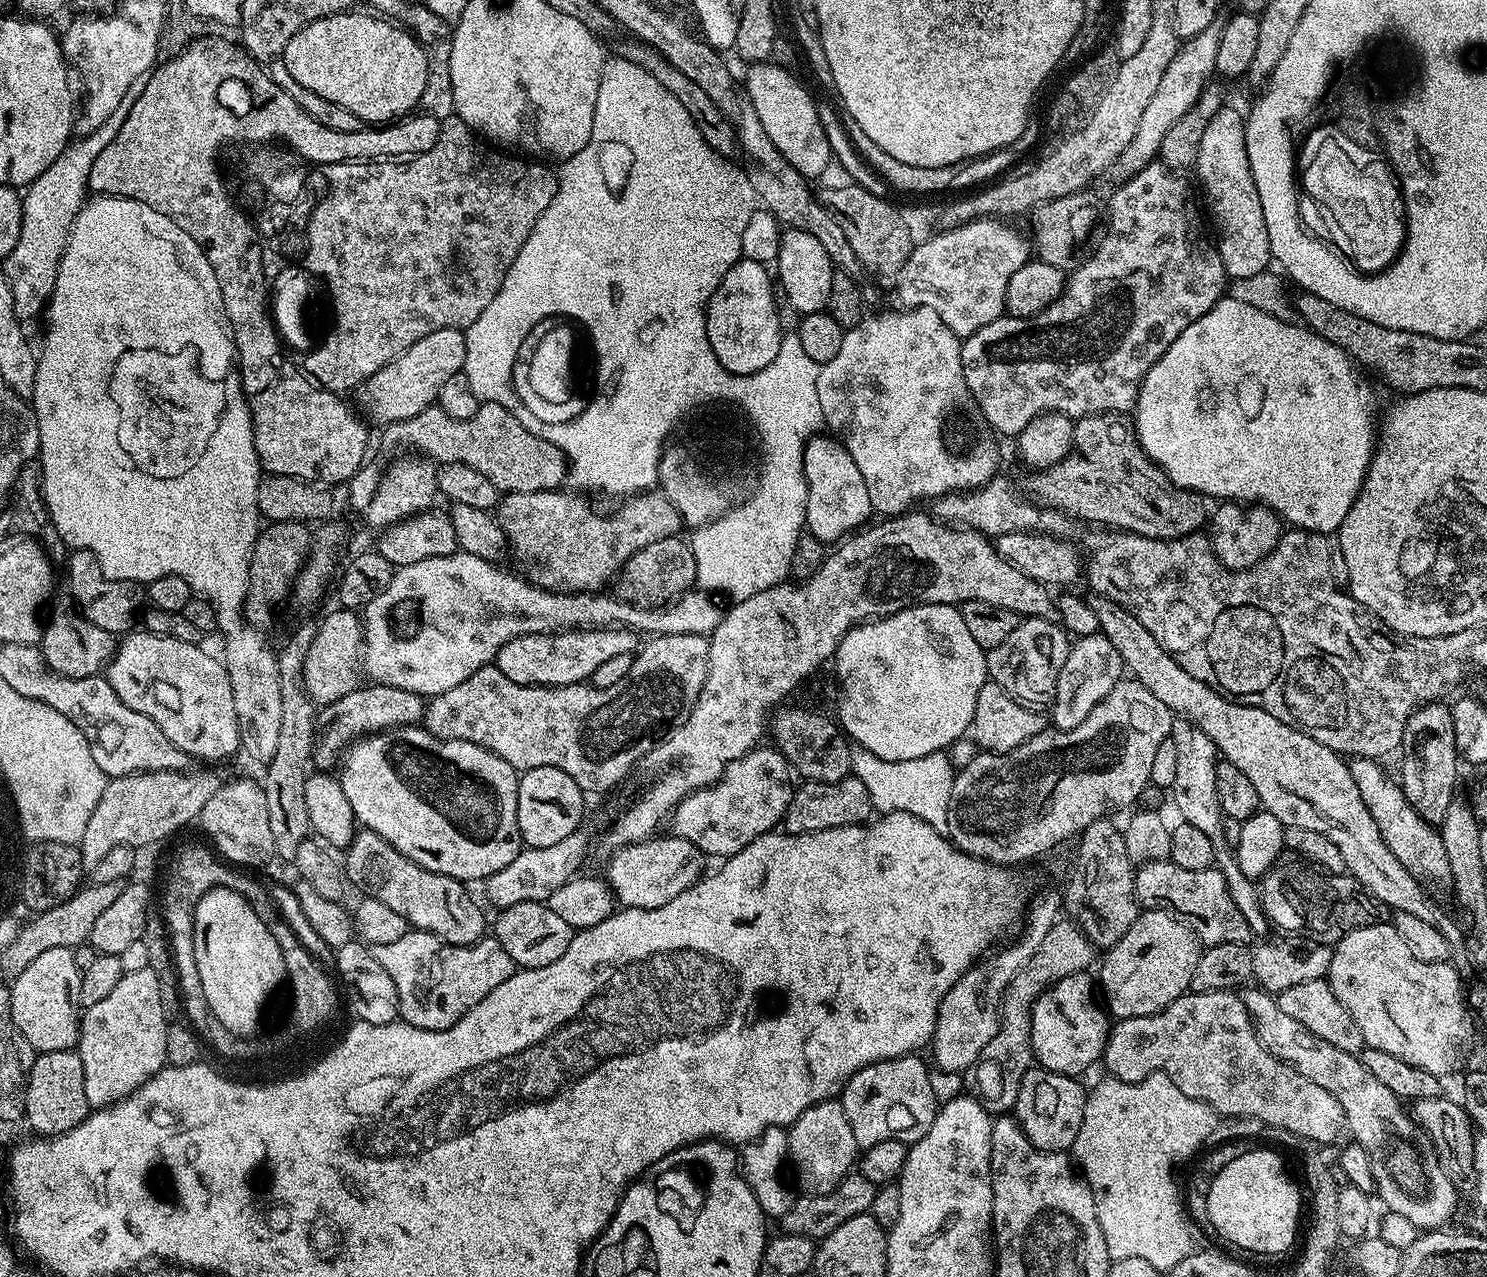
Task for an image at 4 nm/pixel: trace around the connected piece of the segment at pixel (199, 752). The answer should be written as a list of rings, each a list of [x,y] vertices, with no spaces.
[[[133,630],[121,640],[115,645],[106,679],[130,710],[146,714],[189,758],[224,760],[241,751],[230,678],[217,657],[216,661],[203,652],[200,644],[143,630]]]

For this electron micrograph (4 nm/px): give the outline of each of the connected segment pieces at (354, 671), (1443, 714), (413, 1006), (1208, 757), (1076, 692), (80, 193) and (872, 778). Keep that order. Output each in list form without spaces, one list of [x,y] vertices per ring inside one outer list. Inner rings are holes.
[[[342,607],[335,611],[316,624],[314,642],[310,642],[304,663],[304,689],[317,706],[337,702],[362,684],[364,626],[361,617],[355,611]]]
[[[1433,702],[1417,708],[1416,713],[1406,722],[1398,752],[1401,755],[1398,783],[1406,802],[1428,824],[1438,826],[1458,794],[1455,792],[1458,753],[1454,742],[1451,707],[1444,702]]]
[[[410,930],[398,938],[398,942],[390,942],[387,946],[373,944],[371,950],[382,970],[390,974],[394,990],[398,990],[399,1019],[410,1026],[435,1032],[454,1026],[454,1022],[478,1006],[494,986],[502,986],[506,978],[518,971],[510,954],[502,950],[492,934],[473,944],[447,944],[429,932]]]
[[[1176,718],[1172,722],[1170,739],[1178,753],[1178,766],[1174,773],[1174,782],[1170,789],[1172,804],[1180,811],[1179,819],[1185,824],[1194,826],[1194,830],[1202,830],[1206,838],[1213,842],[1224,840],[1222,813],[1218,802],[1218,786],[1214,782],[1218,751],[1214,742],[1196,728],[1190,721]]]
[[[1103,634],[1079,637],[1069,647],[1068,657],[1062,666],[1062,674],[1058,674],[1056,699],[1050,705],[1050,713],[1052,712],[1052,720],[1050,716],[1051,727],[1060,732],[1065,732],[1066,730],[1074,730],[1074,726],[1086,722],[1086,714],[1090,714],[1090,710],[1094,710],[1094,706],[1098,706],[1098,702],[1102,702],[1102,698],[1106,698],[1106,694],[1110,694],[1110,690],[1114,690],[1114,686],[1122,679],[1125,672],[1126,669],[1124,663],[1120,660],[1118,650],[1114,650],[1112,643]]]
[[[147,75],[134,78],[130,90],[126,90],[126,98],[118,102],[114,114],[110,114],[110,118],[106,118],[106,122],[102,122],[98,130],[69,143],[62,155],[46,170],[42,170],[42,174],[38,174],[32,184],[27,185],[22,196],[22,234],[18,234],[18,243],[2,262],[2,271],[10,282],[10,294],[14,294],[14,310],[17,316],[27,318],[36,316],[39,312],[41,315],[48,301],[52,299],[54,282],[68,241],[70,226],[89,195],[90,166],[94,166],[94,158],[98,158],[98,154],[102,154],[102,150],[106,150],[106,146],[114,142],[114,134],[118,134],[122,122],[126,122],[126,114],[130,114],[130,106],[134,106],[138,94],[146,90],[147,81]]]
[[[856,746],[852,748],[851,775],[858,777],[862,786],[870,790],[870,802],[877,813],[914,814],[922,818],[922,822],[934,826],[934,830],[947,833],[954,765],[944,752],[910,758],[906,762],[886,762],[886,758],[878,758],[870,754],[870,750]]]

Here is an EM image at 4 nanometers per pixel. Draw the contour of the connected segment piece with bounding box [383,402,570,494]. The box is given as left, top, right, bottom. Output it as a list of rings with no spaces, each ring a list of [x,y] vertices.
[[[487,402],[481,403],[472,418],[466,418],[464,421],[459,421],[458,418],[452,418],[449,414],[443,412],[439,406],[433,406],[422,410],[422,414],[414,414],[414,418],[406,418],[397,424],[389,424],[383,429],[384,440],[392,448],[404,448],[400,450],[411,450],[413,453],[428,457],[429,460],[435,462],[437,465],[442,464],[465,464],[478,470],[478,474],[486,474],[486,478],[490,478],[490,482],[494,482],[497,493],[507,494],[510,492],[550,492],[561,487],[560,484],[570,472],[570,464],[566,459],[562,450],[558,450],[558,446],[554,446],[552,442],[546,442],[546,438],[538,438],[538,434],[530,434],[530,430],[526,430],[526,426],[522,426],[522,422],[518,422],[518,418],[514,418],[514,414],[510,414],[510,410],[506,410],[506,406],[498,406],[497,404],[490,404]]]

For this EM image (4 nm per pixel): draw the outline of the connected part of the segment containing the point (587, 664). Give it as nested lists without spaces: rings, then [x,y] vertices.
[[[581,628],[570,632],[551,632],[550,634],[526,634],[506,642],[498,650],[494,666],[522,686],[566,686],[583,684],[610,658],[618,654],[631,655],[638,648],[637,633],[631,628]]]

